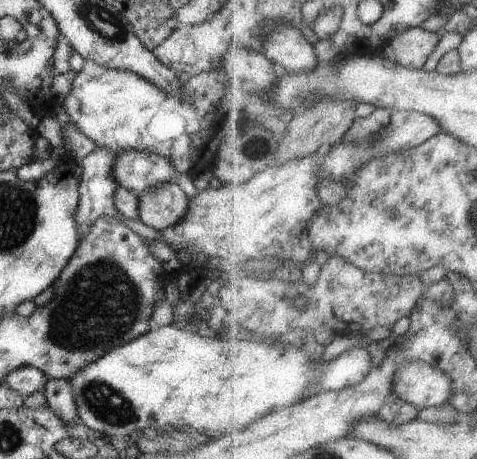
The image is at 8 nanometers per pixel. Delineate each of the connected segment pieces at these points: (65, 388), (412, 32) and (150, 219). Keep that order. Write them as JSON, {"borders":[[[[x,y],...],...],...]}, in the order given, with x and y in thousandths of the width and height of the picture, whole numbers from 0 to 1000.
{"borders":[[[[103,826],[90,854],[96,863],[99,885],[119,902],[130,919],[149,922],[161,911],[161,885],[145,839],[145,826]]],[[[872,59],[839,72],[822,92],[828,131],[853,146],[893,144],[901,122],[914,113],[927,92],[929,68],[904,70],[893,61]]],[[[371,394],[314,407],[302,420],[289,423],[289,477],[306,492],[338,503],[361,492],[390,466],[396,434]]]]}

